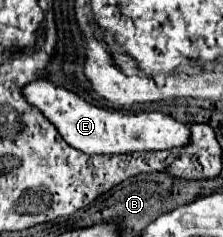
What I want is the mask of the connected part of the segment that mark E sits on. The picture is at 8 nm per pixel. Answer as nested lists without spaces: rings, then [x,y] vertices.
[[[45,80],[29,82],[23,88],[23,98],[35,106],[63,136],[67,144],[85,154],[129,154],[129,152],[149,152],[149,150],[171,150],[191,144],[191,130],[177,122],[175,118],[161,112],[139,112],[139,114],[121,114],[109,112],[97,106],[87,104],[83,98],[73,92],[55,86]]]

